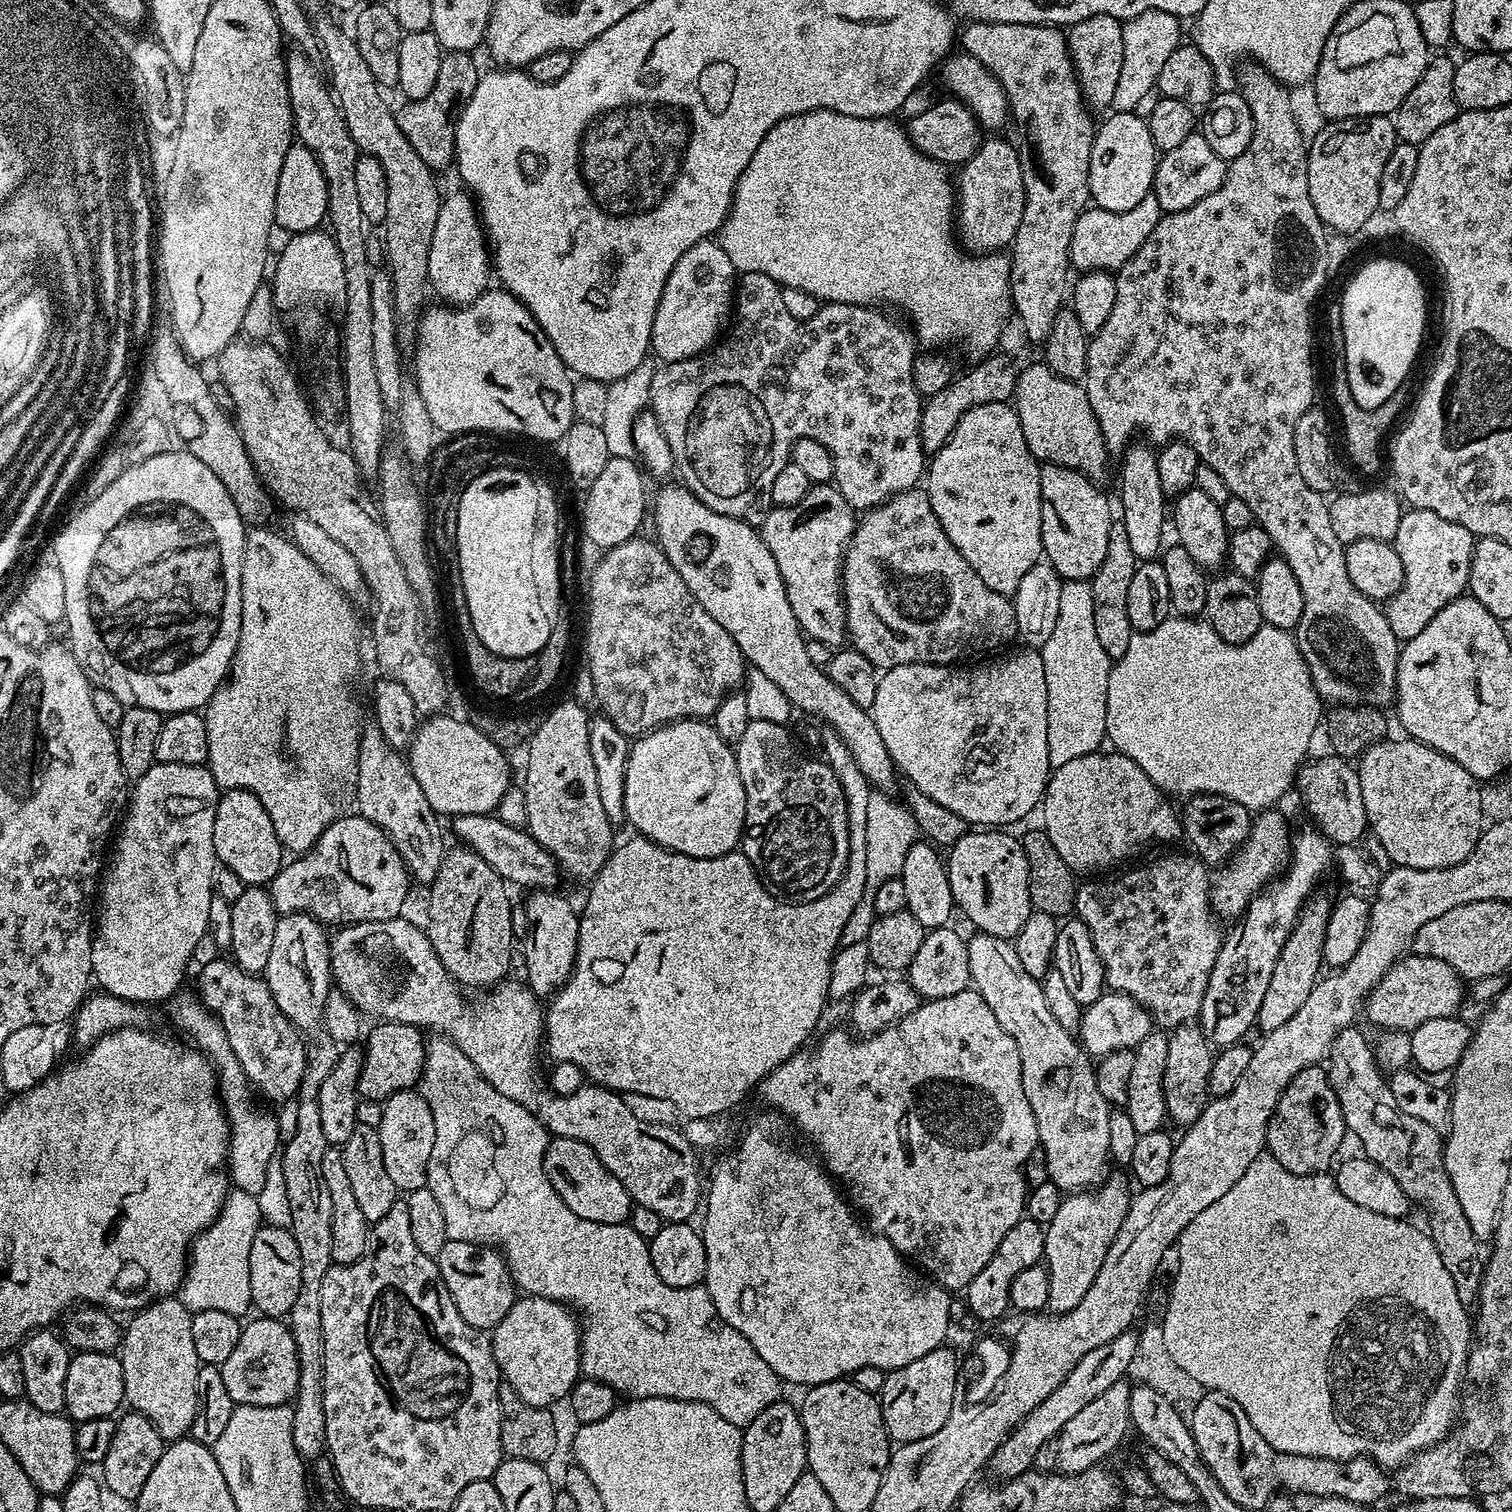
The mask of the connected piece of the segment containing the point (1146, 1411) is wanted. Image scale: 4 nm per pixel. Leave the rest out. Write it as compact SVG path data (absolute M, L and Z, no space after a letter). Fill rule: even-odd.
M1140 1384L1132 1388L1129 1404L1131 1425L1135 1430L1137 1428L1141 1436L1148 1442L1146 1444L1151 1449L1162 1453L1166 1459L1180 1468L1184 1475L1190 1479L1198 1493L1200 1492L1200 1476L1208 1476L1208 1480L1212 1480L1212 1492L1224 1494L1225 1491L1219 1485L1214 1474L1210 1473L1210 1468L1201 1462L1200 1452L1193 1440L1189 1423L1185 1420L1185 1417L1183 1420L1175 1408L1173 1401L1169 1401L1150 1386Z

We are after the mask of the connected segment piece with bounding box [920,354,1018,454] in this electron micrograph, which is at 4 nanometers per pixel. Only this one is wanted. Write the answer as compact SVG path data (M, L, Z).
M989 354L973 366L969 372L955 377L946 390L938 390L938 394L927 397L920 410L920 441L925 453L934 454L942 450L942 446L952 437L952 431L958 426L960 419L974 406L987 404L1003 404L1012 400L1012 392L1016 388L1018 375L1017 365L1012 365L1004 356Z

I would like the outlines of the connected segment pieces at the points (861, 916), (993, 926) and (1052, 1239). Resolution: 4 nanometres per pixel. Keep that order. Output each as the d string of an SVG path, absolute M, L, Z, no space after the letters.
M884 790L873 791L870 803L866 805L866 878L868 879L868 891L862 894L862 902L850 914L850 922L846 922L846 930L842 930L840 947L854 946L865 943L868 928L873 920L877 919L874 910L874 892L882 882L894 880L900 876L902 866L906 862L906 854L918 842L916 823L907 807L903 803L891 800L889 793Z
M969 830L964 833L962 838L958 838L958 842L947 849L946 863L948 865L948 877L950 878L950 890L954 894L954 902L956 908L959 911L964 911L964 916L973 924L973 929L985 932L991 936L997 936L1003 940L1012 942L1015 941L1016 936L1019 935L1022 930L1022 926L1026 926L1026 922L1032 917L1033 907L1030 902L1030 870L1028 869L1028 863L1026 862L1026 850L1023 843L1019 839L1016 840L1012 836L1007 836L1007 831L1004 830Z
M1111 1176L1095 1191L1076 1190L1065 1195L1058 1206L1058 1214L1054 1214L1052 1223L1044 1229L1043 1263L1049 1276L1046 1307L1049 1313L1074 1310L1074 1306L1086 1298L1086 1290L1094 1286L1094 1278L1098 1278L1098 1270L1102 1270L1102 1262L1106 1262L1106 1254L1132 1205L1132 1196L1128 1192L1129 1181L1124 1181L1120 1176Z

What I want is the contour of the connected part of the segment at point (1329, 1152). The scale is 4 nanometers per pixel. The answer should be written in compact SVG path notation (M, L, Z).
M1320 1066L1298 1070L1286 1090L1281 1092L1280 1100L1272 1112L1268 1123L1267 1151L1278 1162L1282 1162L1290 1174L1312 1176L1315 1172L1328 1172L1333 1167L1337 1159L1336 1151L1344 1136L1346 1129L1342 1106L1330 1086L1327 1071Z

